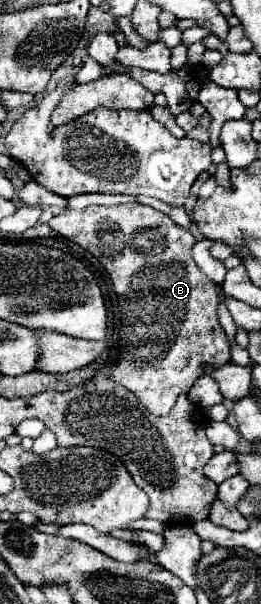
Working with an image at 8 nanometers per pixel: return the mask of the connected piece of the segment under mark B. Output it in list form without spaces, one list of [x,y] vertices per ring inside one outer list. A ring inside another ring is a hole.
[[[143,204],[89,206],[85,210],[65,210],[49,220],[49,226],[61,236],[73,240],[91,252],[107,270],[121,306],[121,328],[117,342],[117,362],[109,378],[133,392],[155,416],[167,414],[179,394],[189,394],[205,368],[221,368],[229,362],[229,342],[217,320],[219,288],[193,262],[191,248],[195,238],[189,230],[177,226],[167,214]]]

